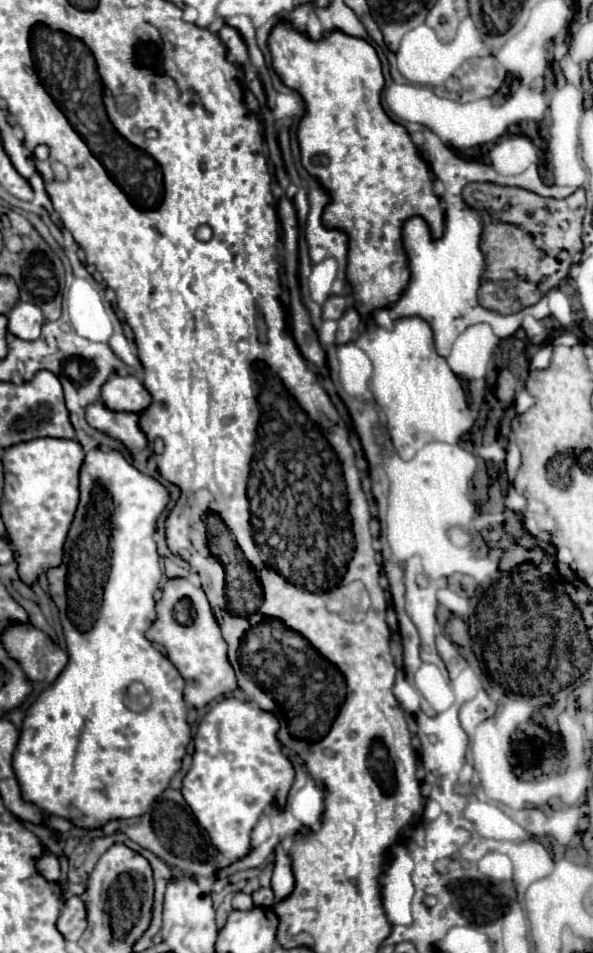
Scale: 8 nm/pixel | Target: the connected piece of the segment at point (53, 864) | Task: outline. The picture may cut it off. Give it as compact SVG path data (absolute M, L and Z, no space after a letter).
M44 853L42 857L38 857L36 869L46 881L58 881L60 879L60 865L58 865L56 855L52 855L52 853Z

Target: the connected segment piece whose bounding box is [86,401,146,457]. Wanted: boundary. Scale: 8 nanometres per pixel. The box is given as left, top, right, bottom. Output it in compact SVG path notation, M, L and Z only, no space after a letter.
M98 401L86 409L86 421L90 427L106 433L110 439L122 441L132 457L146 447L146 437L140 433L138 417L134 413L114 413L104 409L102 401Z

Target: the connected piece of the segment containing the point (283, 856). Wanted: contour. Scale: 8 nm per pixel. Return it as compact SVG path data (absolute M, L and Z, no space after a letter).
M284 845L276 847L276 863L274 863L274 875L272 875L272 891L274 891L274 903L284 901L294 891L294 875L290 857L284 849Z

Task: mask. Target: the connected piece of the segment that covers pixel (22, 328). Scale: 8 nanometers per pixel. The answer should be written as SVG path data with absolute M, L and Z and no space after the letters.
M18 303L8 315L8 333L22 341L36 341L40 337L42 325L42 311L34 303Z

